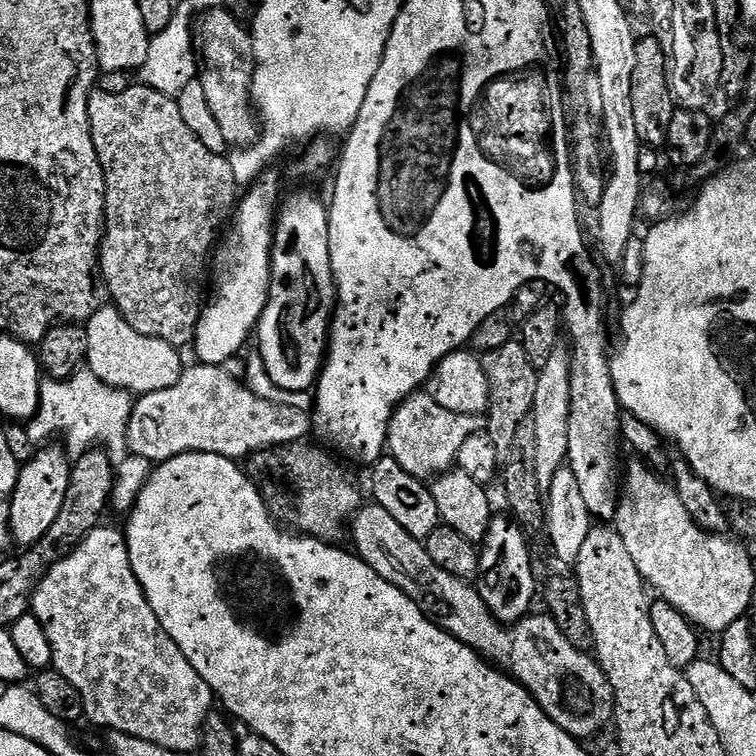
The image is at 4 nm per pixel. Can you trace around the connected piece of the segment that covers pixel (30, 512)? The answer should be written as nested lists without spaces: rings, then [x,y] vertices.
[[[44,446],[37,451],[32,461],[22,465],[20,477],[14,486],[14,494],[10,502],[10,522],[8,530],[13,541],[27,550],[38,543],[54,526],[58,519],[58,510],[62,510],[62,502],[66,499],[66,486],[70,486],[72,464],[63,447]]]

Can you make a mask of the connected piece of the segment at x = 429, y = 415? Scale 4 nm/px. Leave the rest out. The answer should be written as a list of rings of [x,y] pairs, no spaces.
[[[421,390],[407,396],[396,408],[388,427],[387,451],[396,459],[398,466],[406,470],[406,474],[414,474],[428,482],[449,471],[456,463],[458,450],[466,446],[470,437],[481,435],[485,428],[484,416],[454,414],[454,410],[438,406],[435,395]]]

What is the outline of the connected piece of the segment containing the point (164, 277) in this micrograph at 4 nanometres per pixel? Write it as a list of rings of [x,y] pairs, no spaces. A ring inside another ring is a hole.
[[[130,86],[122,90],[122,94],[93,91],[92,97],[88,100],[88,113],[90,114],[90,130],[94,138],[94,150],[98,154],[104,171],[105,233],[104,240],[100,244],[100,272],[104,275],[107,295],[114,307],[126,318],[126,322],[130,322],[130,326],[138,330],[138,334],[146,334],[150,338],[162,338],[162,342],[173,344],[177,350],[183,349],[183,344],[191,345],[196,338],[200,309],[206,296],[206,277],[210,272],[210,253],[217,247],[218,237],[225,225],[233,219],[234,209],[238,204],[236,172],[232,169],[227,155],[219,156],[214,154],[214,150],[206,150],[206,146],[202,146],[202,142],[194,138],[190,126],[186,126],[186,122],[182,119],[182,112],[178,110],[175,99],[153,88]]]

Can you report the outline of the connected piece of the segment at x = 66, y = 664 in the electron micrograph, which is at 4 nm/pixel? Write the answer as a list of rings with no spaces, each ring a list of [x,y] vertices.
[[[107,526],[95,528],[69,556],[57,562],[46,574],[46,578],[42,578],[42,582],[37,586],[36,592],[32,596],[30,612],[31,615],[38,618],[38,622],[42,622],[42,630],[46,630],[46,638],[50,638],[52,668],[60,672],[62,678],[68,679],[78,689],[78,694],[82,694],[87,723],[97,724],[98,727],[104,728],[103,730],[143,738],[146,742],[154,742],[154,746],[162,746],[166,750],[174,750],[178,754],[195,753],[199,749],[202,726],[214,704],[212,691],[202,678],[202,674],[198,674],[198,670],[194,670],[194,666],[190,666],[186,654],[182,654],[182,650],[178,650],[178,646],[172,641],[170,634],[166,634],[166,630],[162,630],[162,622],[158,622],[158,614],[154,614],[154,610],[150,610],[150,602],[134,574],[134,566],[130,566],[128,541],[121,529],[119,532],[118,529],[107,528]]]

